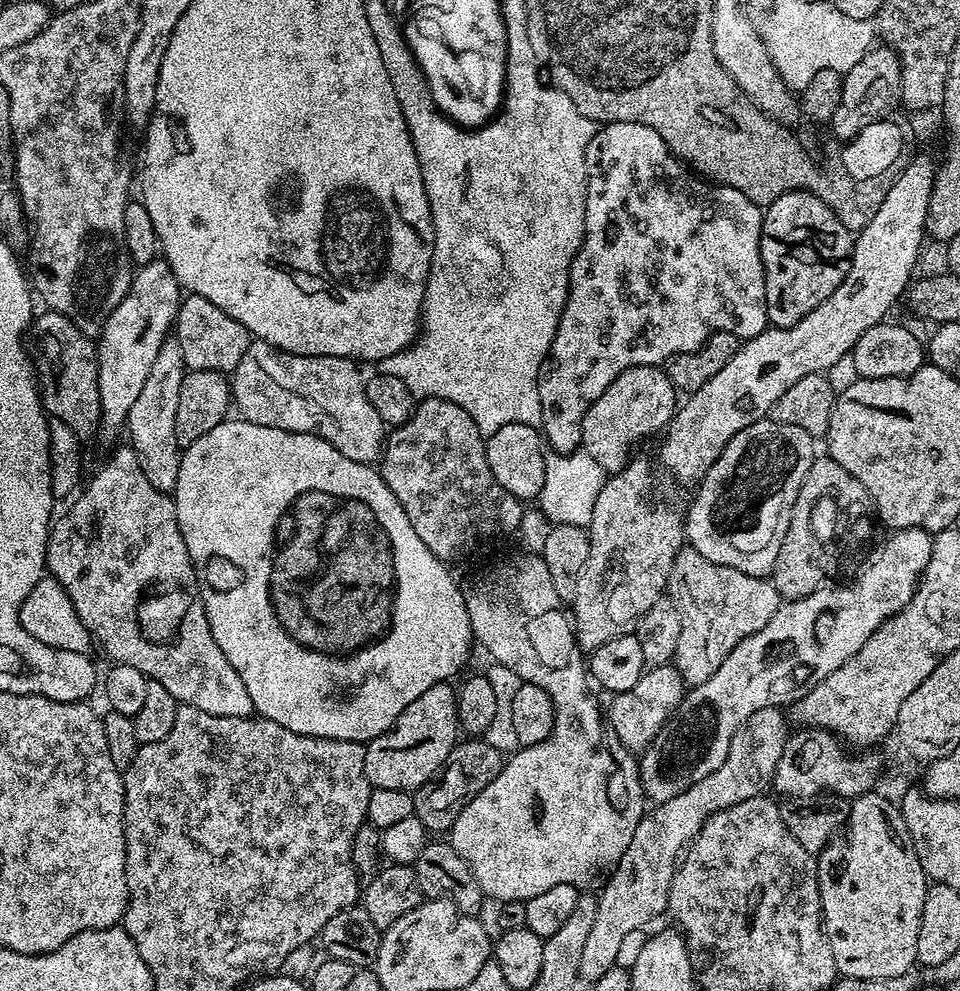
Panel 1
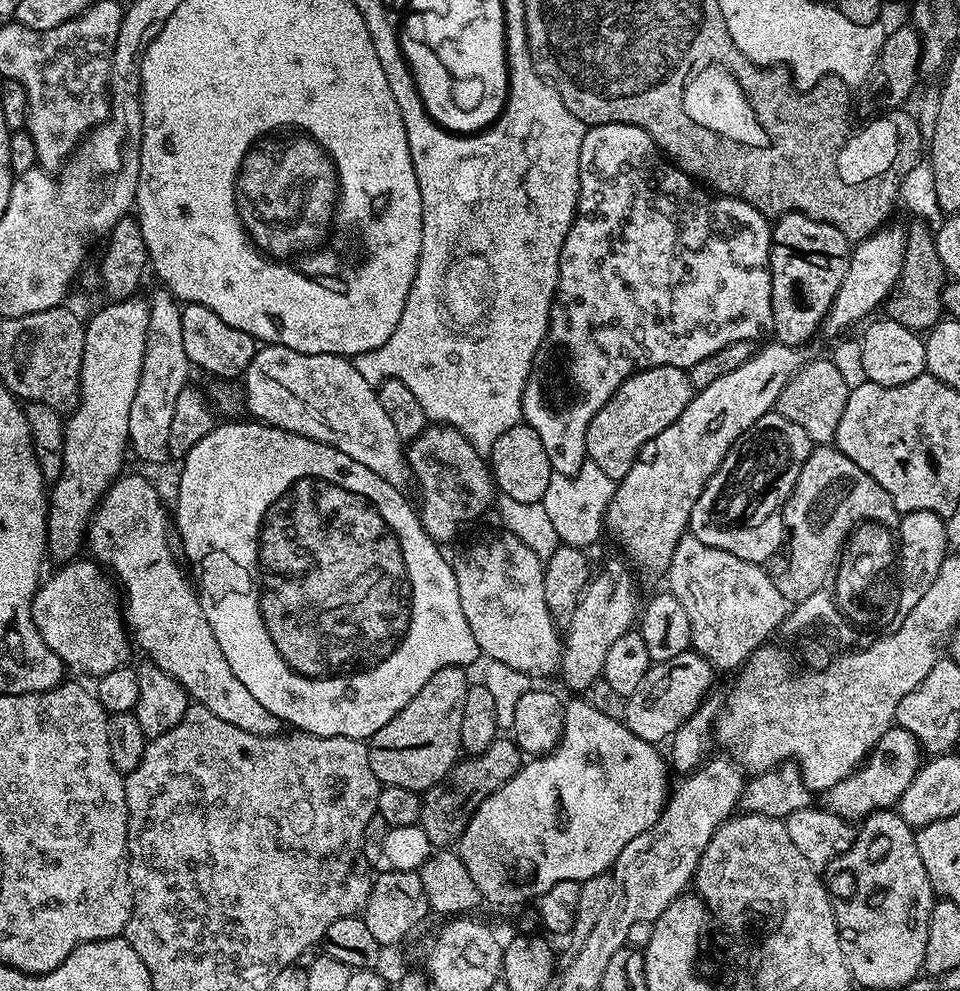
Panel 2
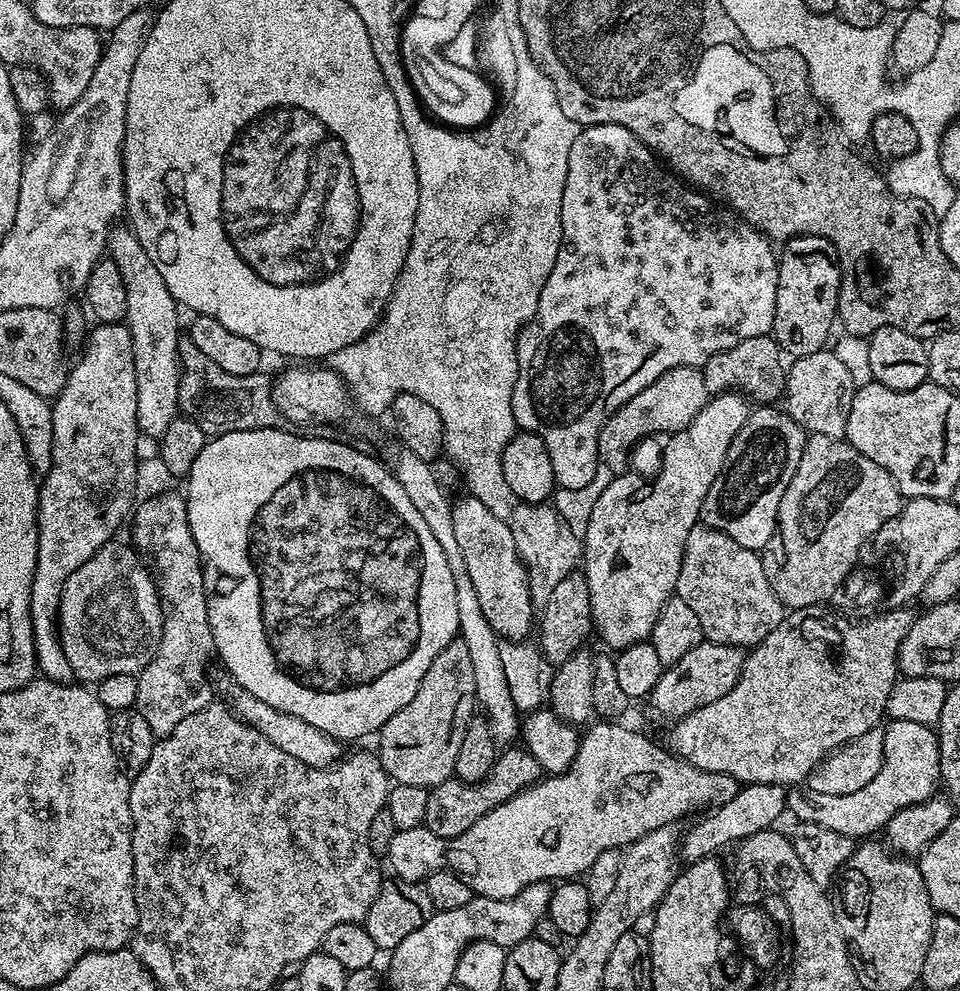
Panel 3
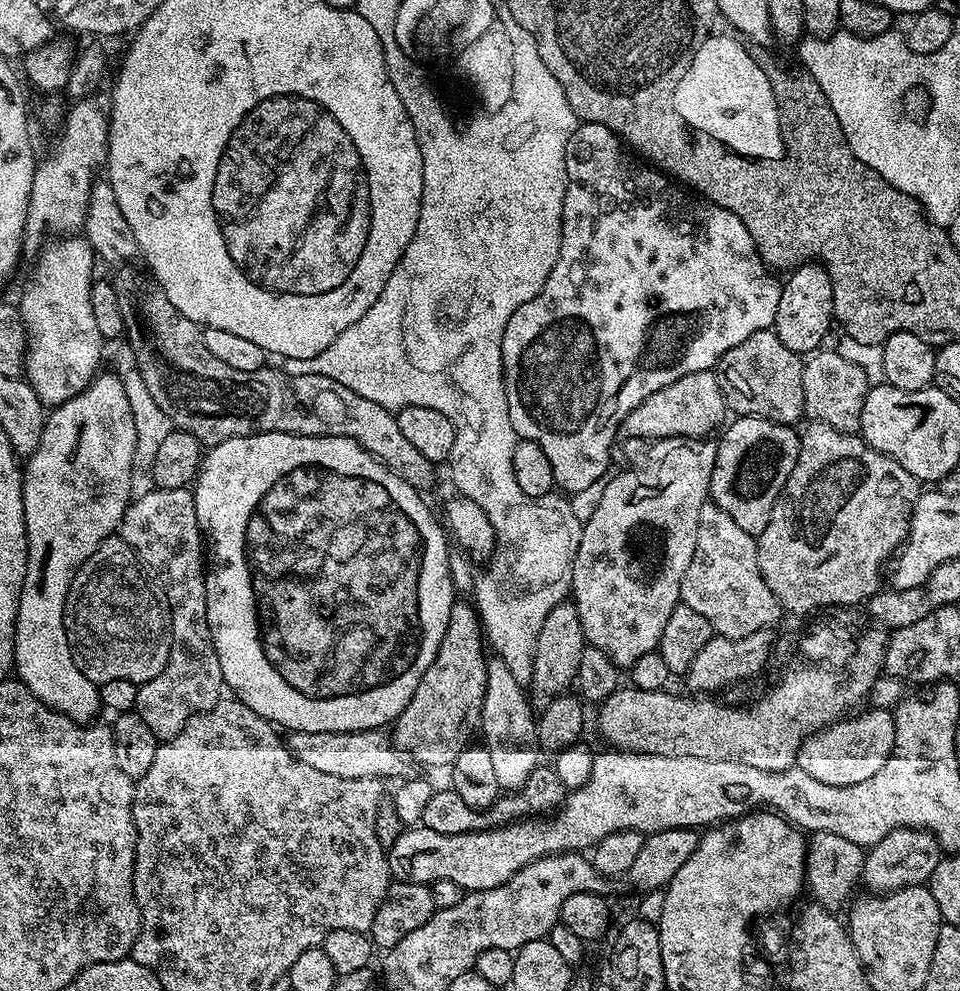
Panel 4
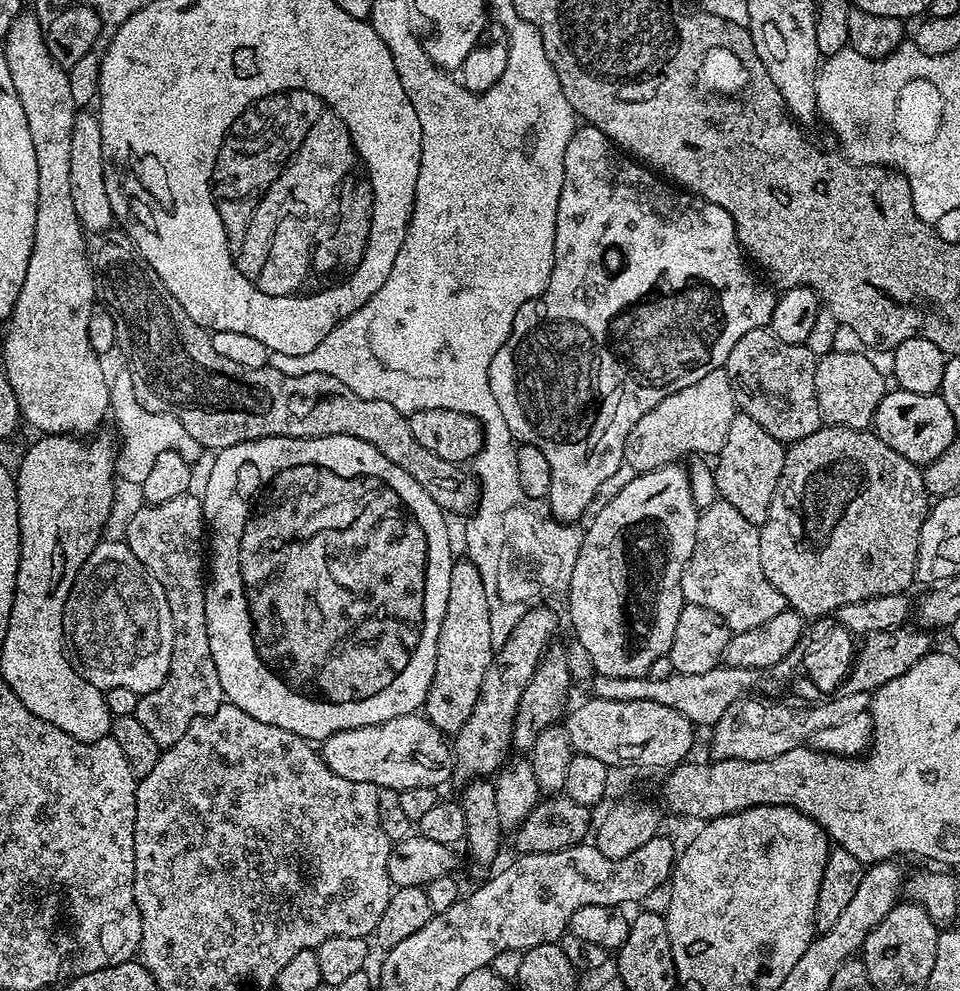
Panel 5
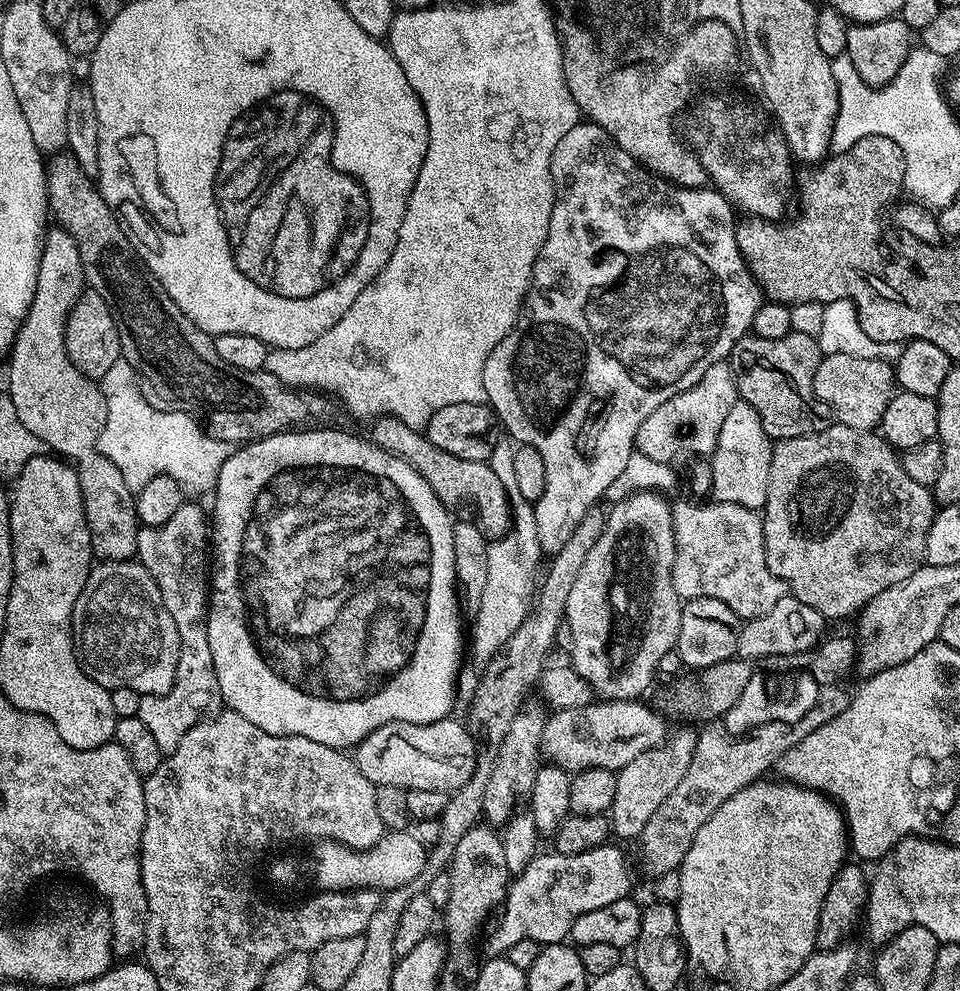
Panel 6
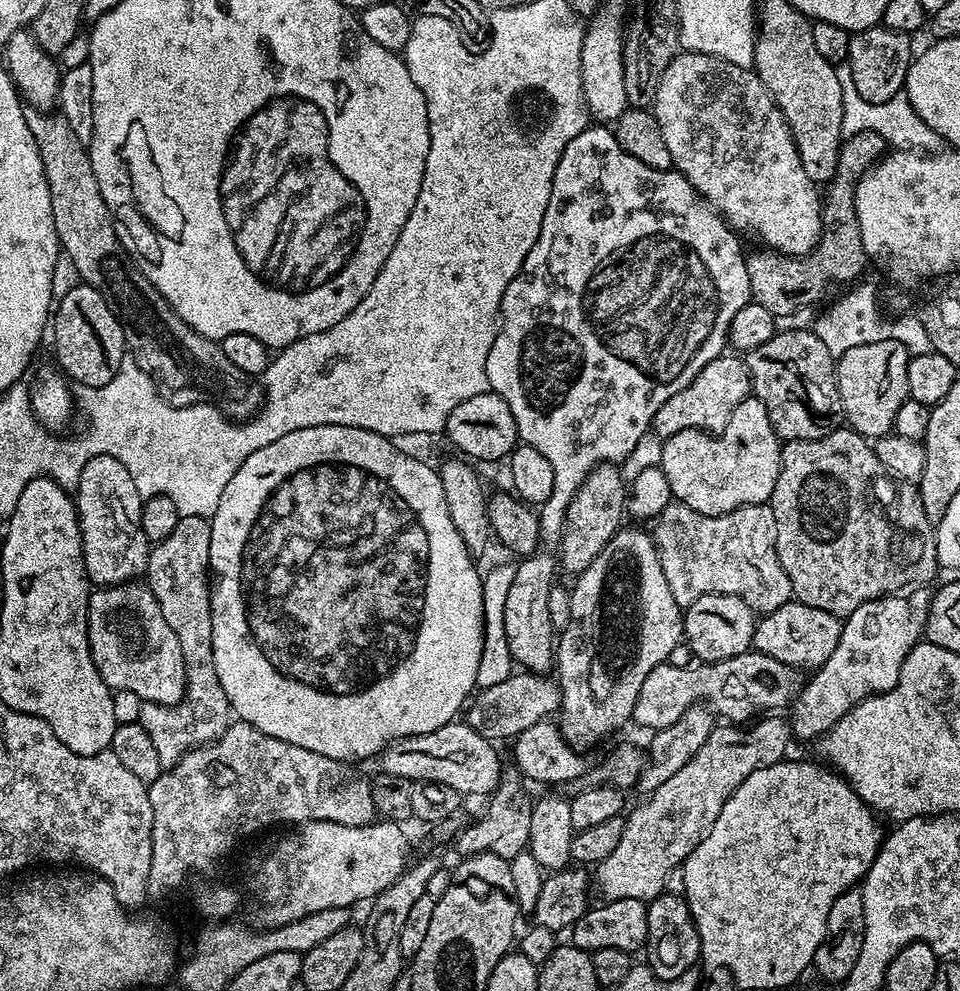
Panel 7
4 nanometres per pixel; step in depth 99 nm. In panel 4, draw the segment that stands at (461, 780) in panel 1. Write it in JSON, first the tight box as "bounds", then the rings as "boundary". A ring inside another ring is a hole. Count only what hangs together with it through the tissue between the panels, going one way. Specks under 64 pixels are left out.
{"bounds":[423,766,566,834],"boundary":[[[539,766],[521,788],[505,791],[489,808],[471,808],[458,798],[458,794],[451,787],[433,791],[430,803],[426,806],[423,827],[438,830],[438,834],[466,834],[467,832],[485,832],[491,828],[499,828],[517,818],[540,818],[551,814],[564,803],[566,789],[558,779],[555,767]]]}

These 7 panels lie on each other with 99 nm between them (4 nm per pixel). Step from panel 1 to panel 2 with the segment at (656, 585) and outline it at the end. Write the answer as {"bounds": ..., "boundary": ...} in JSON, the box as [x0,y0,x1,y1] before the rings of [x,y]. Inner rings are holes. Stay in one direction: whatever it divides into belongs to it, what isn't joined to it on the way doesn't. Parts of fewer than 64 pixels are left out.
{"bounds":[559,558,638,694],"boundary":[[[624,558],[620,560],[608,560],[604,564],[604,569],[597,571],[588,582],[588,588],[584,591],[571,620],[567,621],[565,631],[562,636],[562,651],[560,654],[559,673],[564,674],[564,684],[572,691],[572,694],[584,694],[588,687],[595,680],[599,681],[604,674],[606,666],[606,653],[610,646],[622,634],[633,631],[638,620],[638,604],[636,608],[636,580],[632,577],[633,569],[629,561]]]}

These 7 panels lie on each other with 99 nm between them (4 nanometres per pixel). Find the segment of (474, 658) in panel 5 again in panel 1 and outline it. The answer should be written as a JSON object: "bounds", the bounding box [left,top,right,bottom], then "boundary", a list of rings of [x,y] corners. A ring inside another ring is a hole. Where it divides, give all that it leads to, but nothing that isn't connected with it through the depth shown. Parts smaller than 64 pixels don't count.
{"bounds":[366,682,460,793],"boundary":[[[445,682],[430,686],[426,694],[414,698],[402,714],[382,734],[367,741],[366,778],[373,788],[406,790],[415,793],[443,768],[450,750],[458,742],[460,719],[456,709],[456,688]]]}

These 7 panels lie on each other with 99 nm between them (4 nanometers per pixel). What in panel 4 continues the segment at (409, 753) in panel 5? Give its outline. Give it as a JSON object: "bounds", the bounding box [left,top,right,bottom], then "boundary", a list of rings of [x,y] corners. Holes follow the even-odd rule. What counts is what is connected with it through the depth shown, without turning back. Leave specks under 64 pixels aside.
{"bounds":[288,731,409,781],"boundary":[[[383,731],[370,732],[288,732],[288,748],[306,766],[322,770],[322,774],[334,774],[334,778],[374,778],[383,781],[384,776],[404,778],[409,775],[409,757],[405,756]]]}

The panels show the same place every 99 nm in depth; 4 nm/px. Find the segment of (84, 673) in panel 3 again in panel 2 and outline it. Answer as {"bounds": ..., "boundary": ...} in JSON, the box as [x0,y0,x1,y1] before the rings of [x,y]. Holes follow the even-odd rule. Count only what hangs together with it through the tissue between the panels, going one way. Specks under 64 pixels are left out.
{"bounds":[32,558,130,678],"boundary":[[[77,558],[57,567],[60,569],[37,587],[32,596],[32,626],[38,630],[42,642],[46,642],[48,651],[63,660],[65,669],[73,668],[98,678],[129,663],[130,633],[122,615],[117,585],[95,559],[84,559]]]}

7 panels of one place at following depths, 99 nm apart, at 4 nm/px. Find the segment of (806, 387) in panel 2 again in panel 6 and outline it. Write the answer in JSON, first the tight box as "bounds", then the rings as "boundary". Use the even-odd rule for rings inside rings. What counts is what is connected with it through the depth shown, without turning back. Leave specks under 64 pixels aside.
{"bounds":[814,354,898,432],"boundary":[[[854,354],[821,355],[820,365],[814,374],[814,394],[839,423],[863,432],[879,429],[886,406],[898,388],[893,365],[886,361]]]}

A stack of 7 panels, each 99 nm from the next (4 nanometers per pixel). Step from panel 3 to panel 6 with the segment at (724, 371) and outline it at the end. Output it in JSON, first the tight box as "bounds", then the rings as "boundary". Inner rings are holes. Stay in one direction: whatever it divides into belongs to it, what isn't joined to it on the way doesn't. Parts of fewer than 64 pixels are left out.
{"bounds":[730,331,833,441],"boundary":[[[795,331],[791,336],[773,340],[749,334],[732,347],[730,363],[739,399],[754,406],[766,434],[773,441],[814,434],[833,423],[832,413],[814,394],[814,374],[821,355],[817,337]]]}

